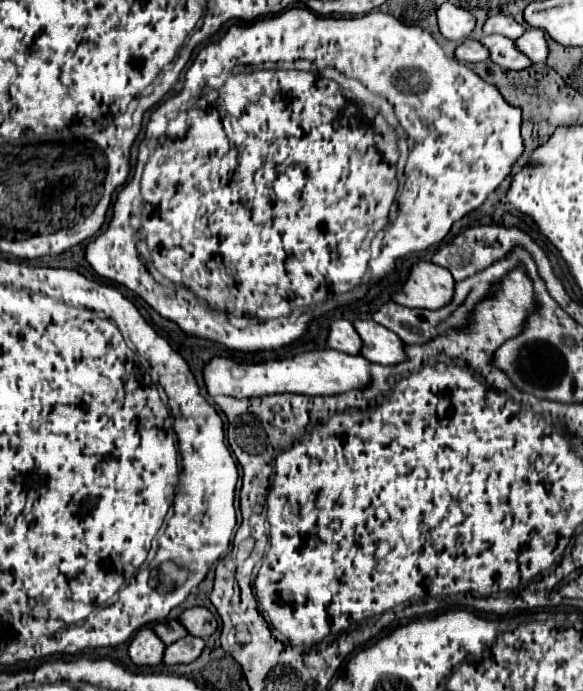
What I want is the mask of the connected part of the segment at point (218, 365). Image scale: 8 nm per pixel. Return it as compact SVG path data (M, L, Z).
M331 348L299 352L287 358L265 360L259 364L241 364L235 362L233 358L213 356L205 364L203 376L205 376L207 392L211 396L225 394L235 398L251 398L251 396L265 396L277 392L293 392L305 396L335 396L349 392L353 388L365 388L371 380L369 362L363 360L363 356L351 356Z

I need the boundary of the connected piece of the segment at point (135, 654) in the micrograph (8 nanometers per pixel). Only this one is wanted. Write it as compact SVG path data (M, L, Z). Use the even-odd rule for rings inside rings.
M141 628L129 644L129 658L137 666L155 666L159 664L165 652L165 644L155 636L151 628Z

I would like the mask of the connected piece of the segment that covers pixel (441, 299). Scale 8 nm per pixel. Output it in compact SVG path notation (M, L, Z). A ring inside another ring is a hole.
M417 262L411 266L409 276L391 300L409 308L437 310L451 302L455 280L451 272L433 262Z

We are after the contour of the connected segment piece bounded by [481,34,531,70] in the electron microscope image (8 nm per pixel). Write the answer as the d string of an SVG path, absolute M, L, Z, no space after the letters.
M499 34L483 36L481 44L489 50L489 60L495 62L495 64L499 64L501 68L523 70L523 68L531 66L531 62L521 52L515 52L513 40L505 38L505 36L499 36Z

